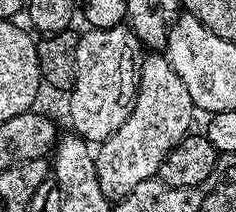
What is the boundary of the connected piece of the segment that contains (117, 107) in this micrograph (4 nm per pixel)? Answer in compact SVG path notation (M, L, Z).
M120 24L115 27L99 27L97 29L86 29L86 34L82 33L77 39L77 47L75 48L75 80L73 81L72 90L68 91L69 98L69 122L72 133L85 140L89 144L100 144L105 142L117 129L121 128L124 121L131 116L132 106L136 100L136 90L139 88L140 68L143 59L143 47L136 34L128 25Z

